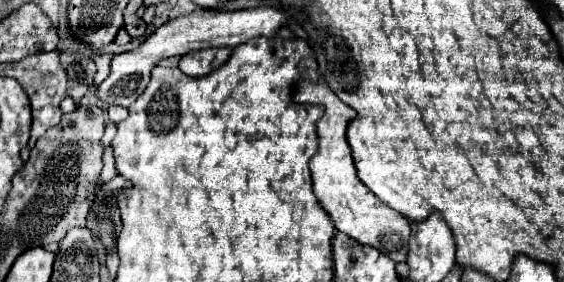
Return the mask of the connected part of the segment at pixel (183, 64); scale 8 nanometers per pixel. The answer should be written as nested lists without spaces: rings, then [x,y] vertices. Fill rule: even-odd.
[[[209,48],[209,50],[197,50],[191,54],[185,54],[179,62],[179,70],[191,78],[201,78],[209,72],[213,72],[217,66],[225,64],[231,56],[229,48]]]

